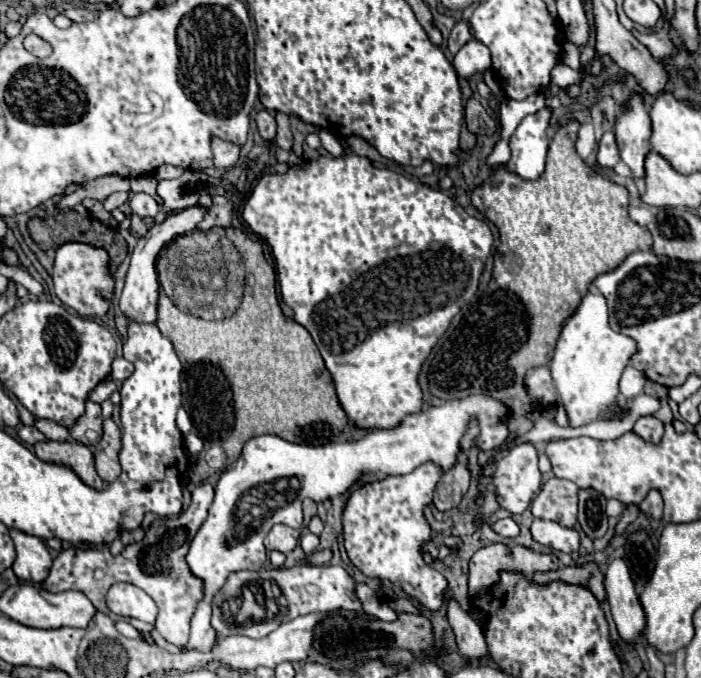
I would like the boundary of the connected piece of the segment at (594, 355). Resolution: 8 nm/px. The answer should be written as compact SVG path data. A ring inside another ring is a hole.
M586 293L574 313L564 321L554 357L550 363L552 379L560 401L568 411L572 427L596 421L618 397L618 381L630 363L636 343L632 337L612 331L608 323L608 305L600 293Z

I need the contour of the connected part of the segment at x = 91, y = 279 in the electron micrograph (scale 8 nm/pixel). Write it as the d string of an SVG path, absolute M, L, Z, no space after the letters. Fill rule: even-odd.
M62 243L56 249L52 279L58 299L82 317L102 317L112 305L116 279L110 267L110 255L102 247L92 247L88 243Z

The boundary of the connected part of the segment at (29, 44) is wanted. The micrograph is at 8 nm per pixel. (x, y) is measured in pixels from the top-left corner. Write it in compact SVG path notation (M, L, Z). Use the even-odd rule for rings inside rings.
M28 35L28 37L24 39L24 47L26 47L32 55L36 55L38 59L44 59L44 57L48 57L48 55L52 53L52 47L50 47L48 43L40 41L38 35Z

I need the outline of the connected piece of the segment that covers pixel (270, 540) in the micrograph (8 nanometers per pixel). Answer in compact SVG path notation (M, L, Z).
M274 525L266 537L266 549L278 549L282 553L290 553L298 541L300 541L302 531L300 529L292 529L288 525Z

